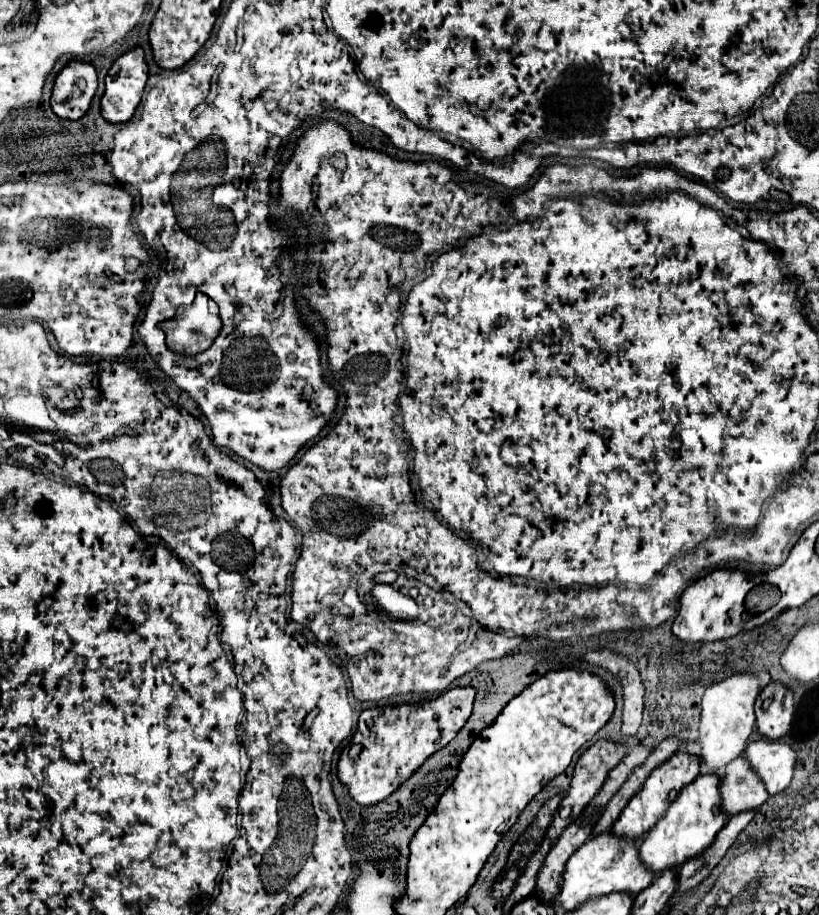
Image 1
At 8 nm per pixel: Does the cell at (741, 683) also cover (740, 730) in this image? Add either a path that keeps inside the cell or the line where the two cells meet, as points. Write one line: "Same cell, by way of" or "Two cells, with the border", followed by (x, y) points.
Same cell, by way of (734, 717)

